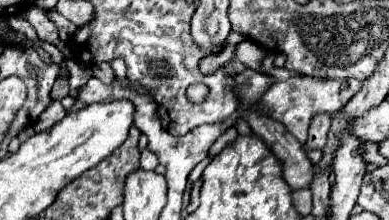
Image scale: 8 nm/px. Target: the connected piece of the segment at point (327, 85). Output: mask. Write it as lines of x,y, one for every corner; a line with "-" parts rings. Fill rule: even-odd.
311,76
289,78
285,82
275,82
263,94
263,98
257,102
255,108
259,110
259,114
265,114
265,116
281,122
287,128
287,132
291,132
301,144
305,144
311,118
319,112
335,114
339,108
343,108
355,96
359,86
361,86
361,82
355,78
349,78
349,80
329,80
329,78
311,78

